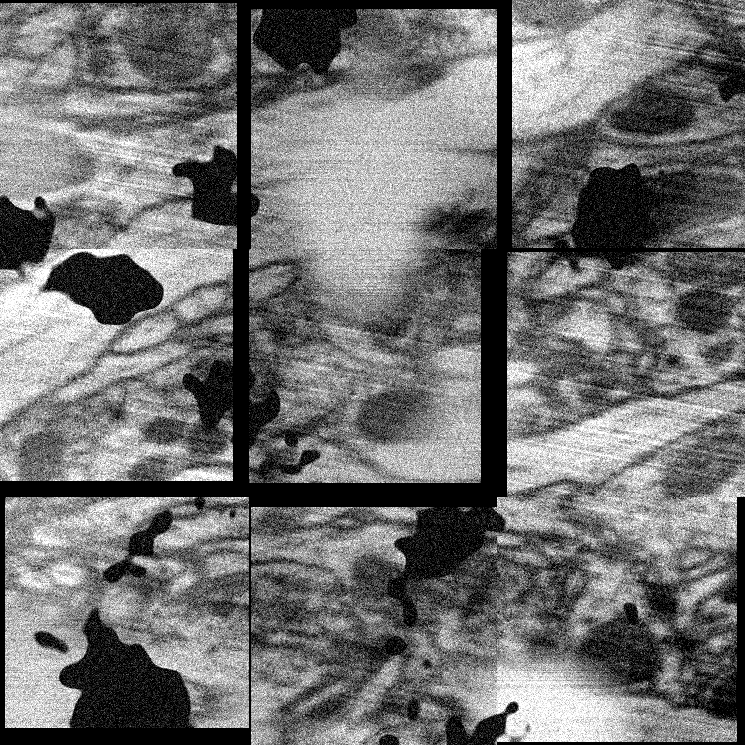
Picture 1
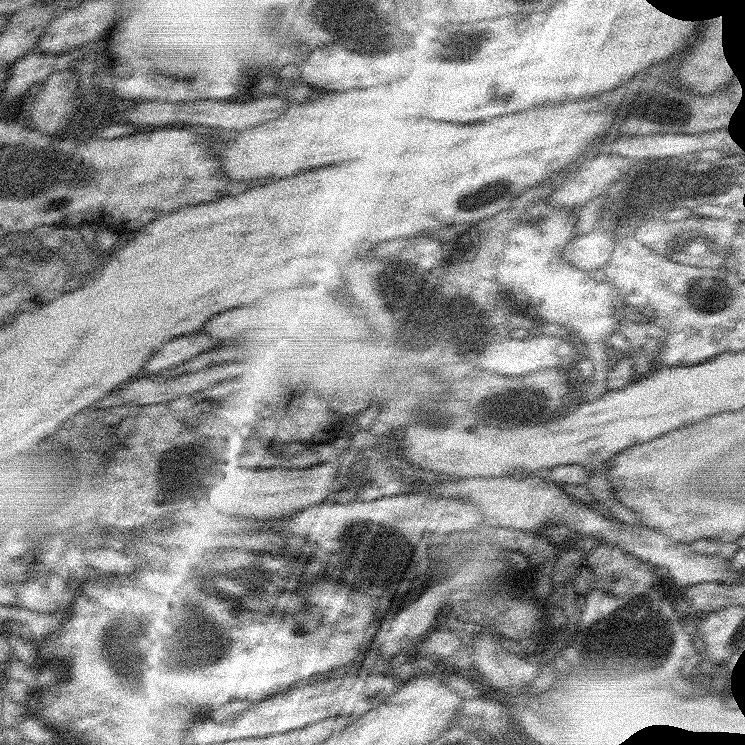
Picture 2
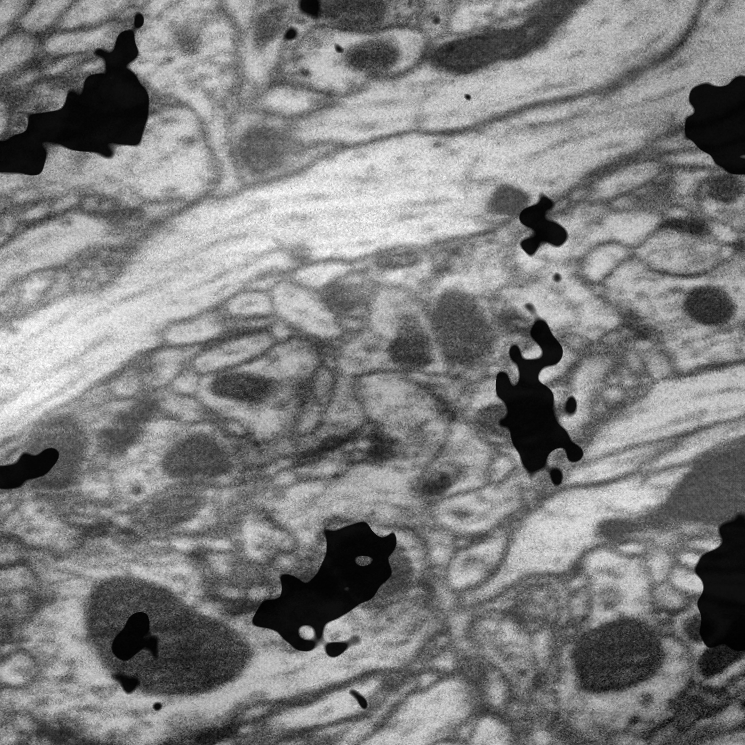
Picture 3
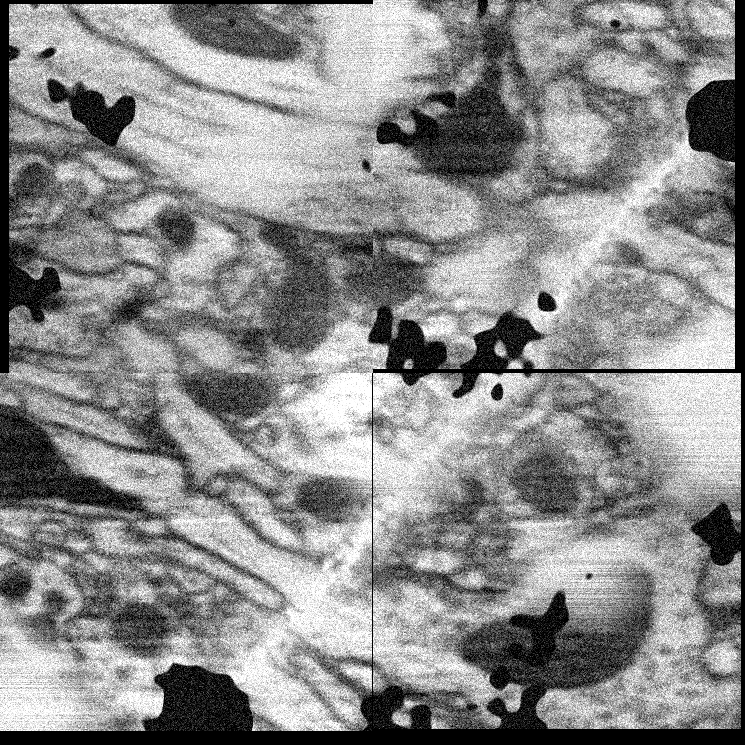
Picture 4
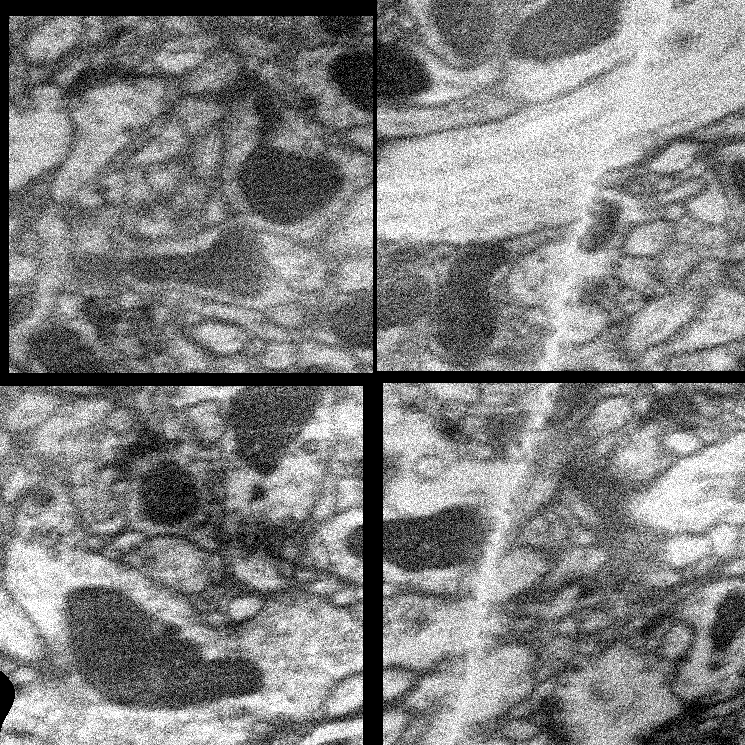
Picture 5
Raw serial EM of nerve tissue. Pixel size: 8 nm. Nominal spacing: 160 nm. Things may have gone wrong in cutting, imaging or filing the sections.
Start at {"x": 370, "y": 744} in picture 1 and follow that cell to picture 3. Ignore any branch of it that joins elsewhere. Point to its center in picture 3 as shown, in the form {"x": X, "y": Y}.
{"x": 429, "y": 716}

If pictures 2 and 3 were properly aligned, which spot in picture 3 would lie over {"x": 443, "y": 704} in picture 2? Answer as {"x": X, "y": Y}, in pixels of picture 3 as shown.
{"x": 438, "y": 717}

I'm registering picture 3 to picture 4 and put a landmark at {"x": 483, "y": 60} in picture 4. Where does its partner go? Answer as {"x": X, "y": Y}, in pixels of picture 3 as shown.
{"x": 260, "y": 74}

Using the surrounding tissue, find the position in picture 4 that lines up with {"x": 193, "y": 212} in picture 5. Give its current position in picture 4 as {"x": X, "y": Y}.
{"x": 555, "y": 171}

